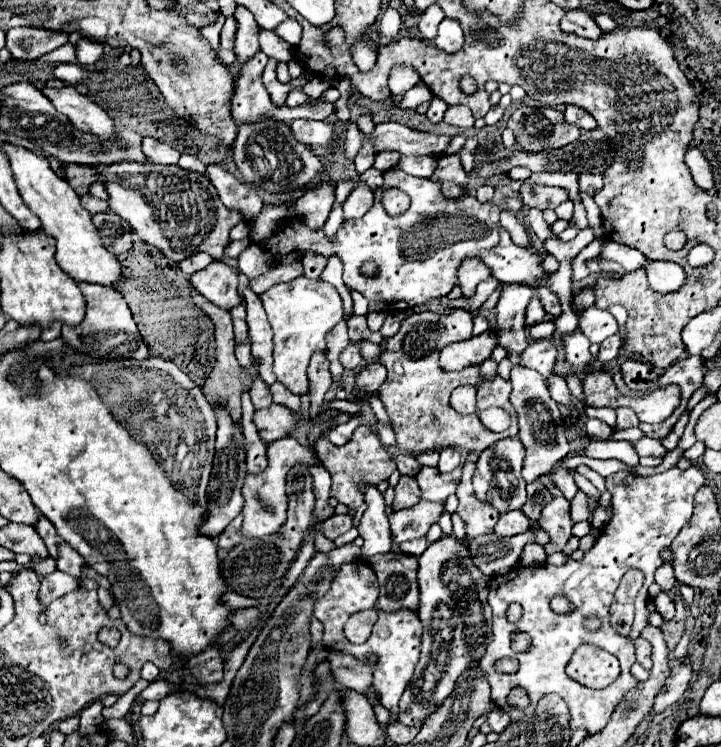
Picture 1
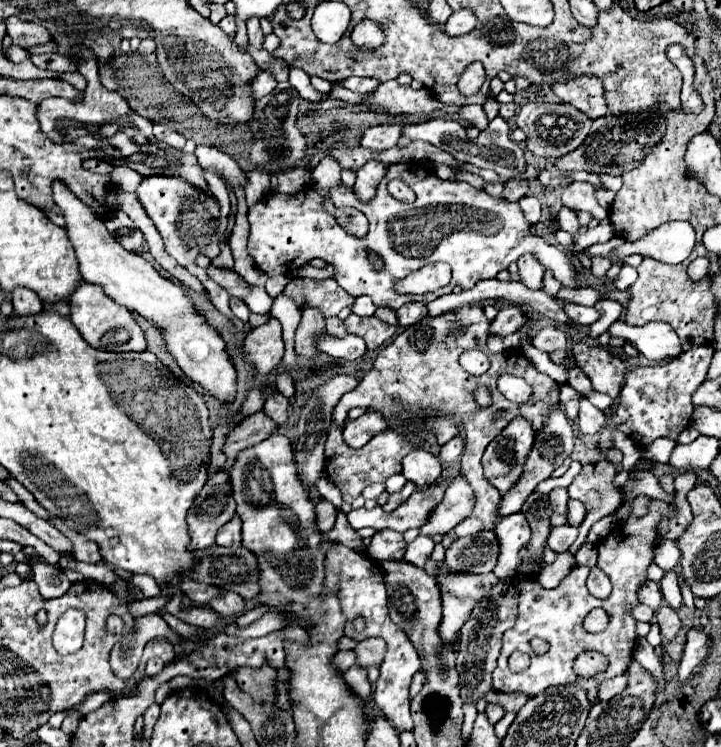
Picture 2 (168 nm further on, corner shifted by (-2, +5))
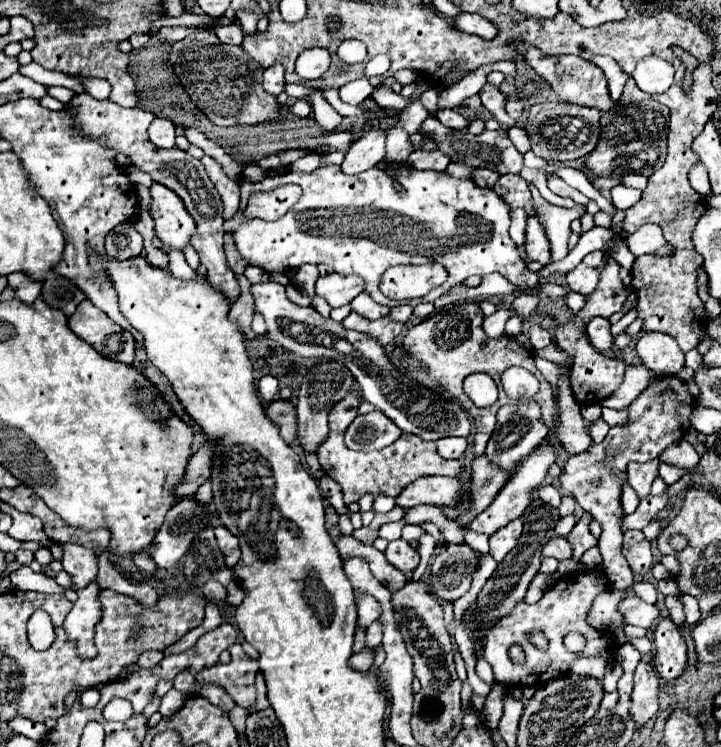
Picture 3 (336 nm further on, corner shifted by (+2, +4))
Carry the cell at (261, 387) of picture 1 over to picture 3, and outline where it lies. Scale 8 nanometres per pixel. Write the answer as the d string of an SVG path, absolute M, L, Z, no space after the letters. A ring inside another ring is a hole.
M275 400L267 406L267 416L281 428L281 438L293 446L297 442L297 412L289 400Z

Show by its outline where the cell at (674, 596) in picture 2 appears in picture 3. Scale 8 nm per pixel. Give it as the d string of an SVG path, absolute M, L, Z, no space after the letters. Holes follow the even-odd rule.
M667 596L665 598L665 606L669 610L669 618L677 624L677 626L683 626L685 624L685 612L683 612L683 604L677 596Z

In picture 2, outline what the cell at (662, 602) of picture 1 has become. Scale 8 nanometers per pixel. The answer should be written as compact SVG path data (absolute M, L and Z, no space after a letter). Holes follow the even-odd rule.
M665 605L665 607L657 609L655 619L657 619L659 627L661 627L663 641L671 641L671 639L675 637L675 633L679 631L679 627L681 627L681 621L679 621L679 617L677 617L677 611L675 611L673 607L667 607L667 605Z

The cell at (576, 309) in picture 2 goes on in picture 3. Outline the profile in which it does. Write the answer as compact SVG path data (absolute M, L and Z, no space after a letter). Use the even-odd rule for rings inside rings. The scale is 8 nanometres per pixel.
M595 318L587 324L587 334L589 334L589 342L599 350L599 352L609 352L613 348L613 336L609 332L611 324L609 320L603 318Z

